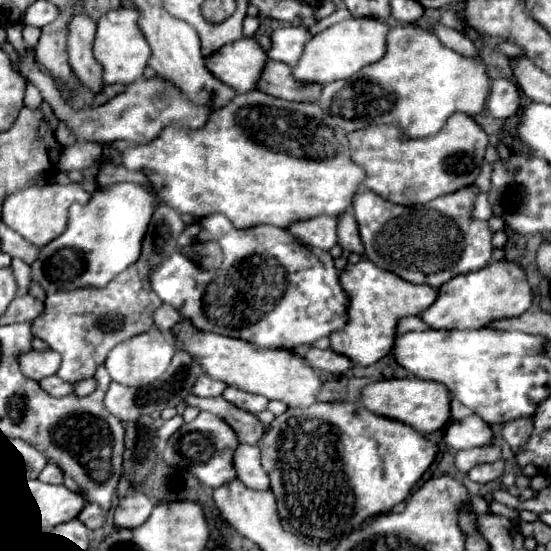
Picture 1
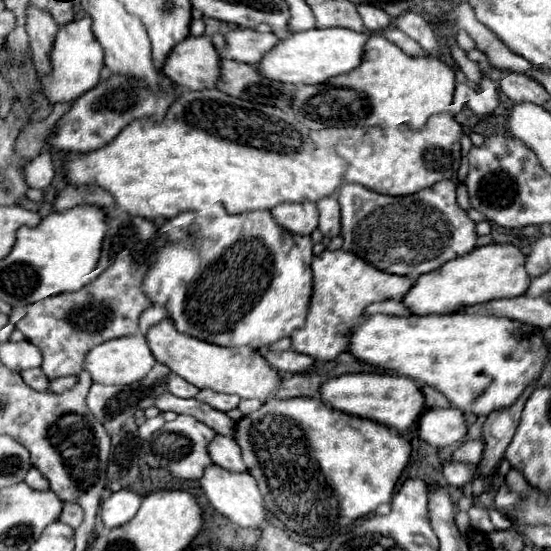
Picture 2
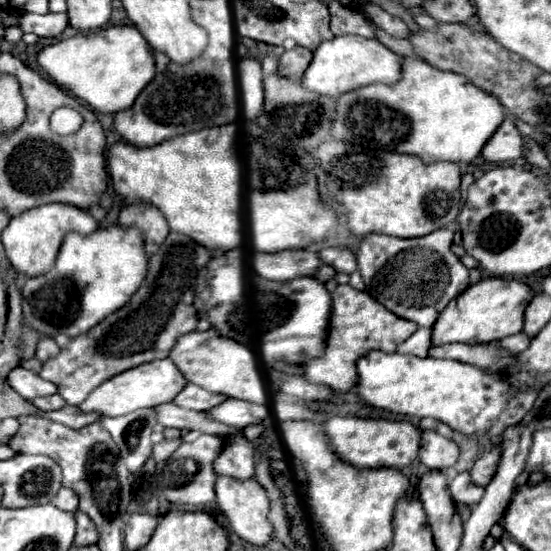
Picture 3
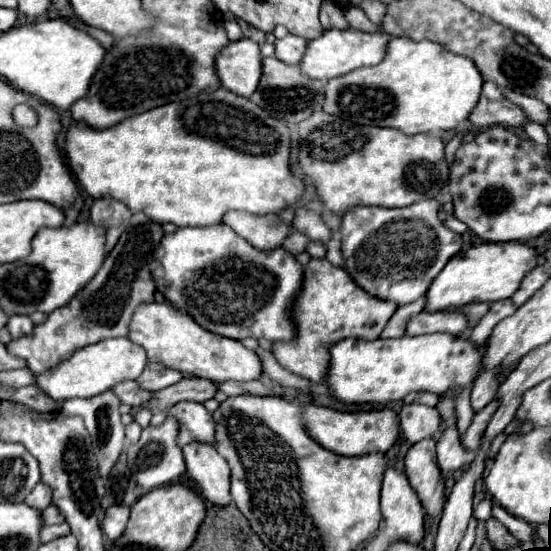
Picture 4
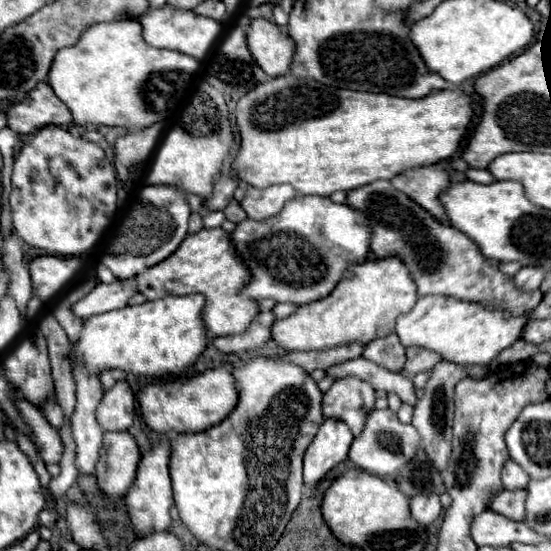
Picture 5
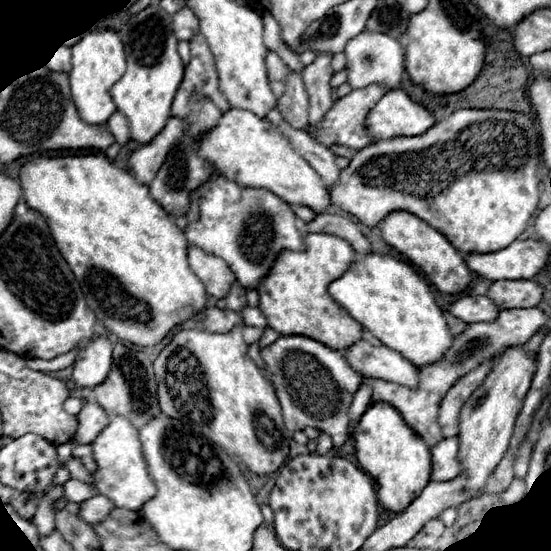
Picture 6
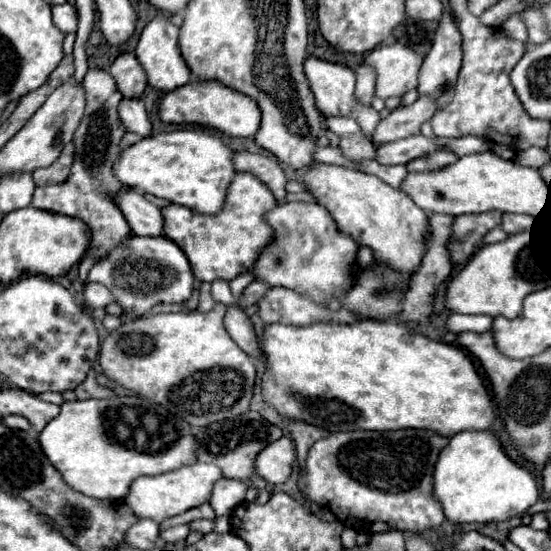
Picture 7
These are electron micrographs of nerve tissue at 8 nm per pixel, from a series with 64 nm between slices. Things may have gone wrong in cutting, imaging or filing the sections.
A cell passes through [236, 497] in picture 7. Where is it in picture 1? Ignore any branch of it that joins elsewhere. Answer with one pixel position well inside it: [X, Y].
[288, 42]

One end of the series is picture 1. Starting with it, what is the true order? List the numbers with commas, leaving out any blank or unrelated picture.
1, 2, 3, 4, 5, 6, 7

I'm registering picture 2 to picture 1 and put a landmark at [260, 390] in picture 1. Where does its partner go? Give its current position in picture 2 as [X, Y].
[235, 393]

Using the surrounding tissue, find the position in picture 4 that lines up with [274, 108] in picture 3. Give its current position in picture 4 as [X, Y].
[265, 86]

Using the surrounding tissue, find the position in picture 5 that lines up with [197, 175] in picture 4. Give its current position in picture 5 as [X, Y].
[313, 152]

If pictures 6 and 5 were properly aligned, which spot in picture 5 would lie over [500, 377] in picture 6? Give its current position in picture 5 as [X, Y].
[47, 380]

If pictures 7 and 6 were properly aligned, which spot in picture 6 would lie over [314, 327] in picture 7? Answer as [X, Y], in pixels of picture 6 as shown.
[178, 248]

